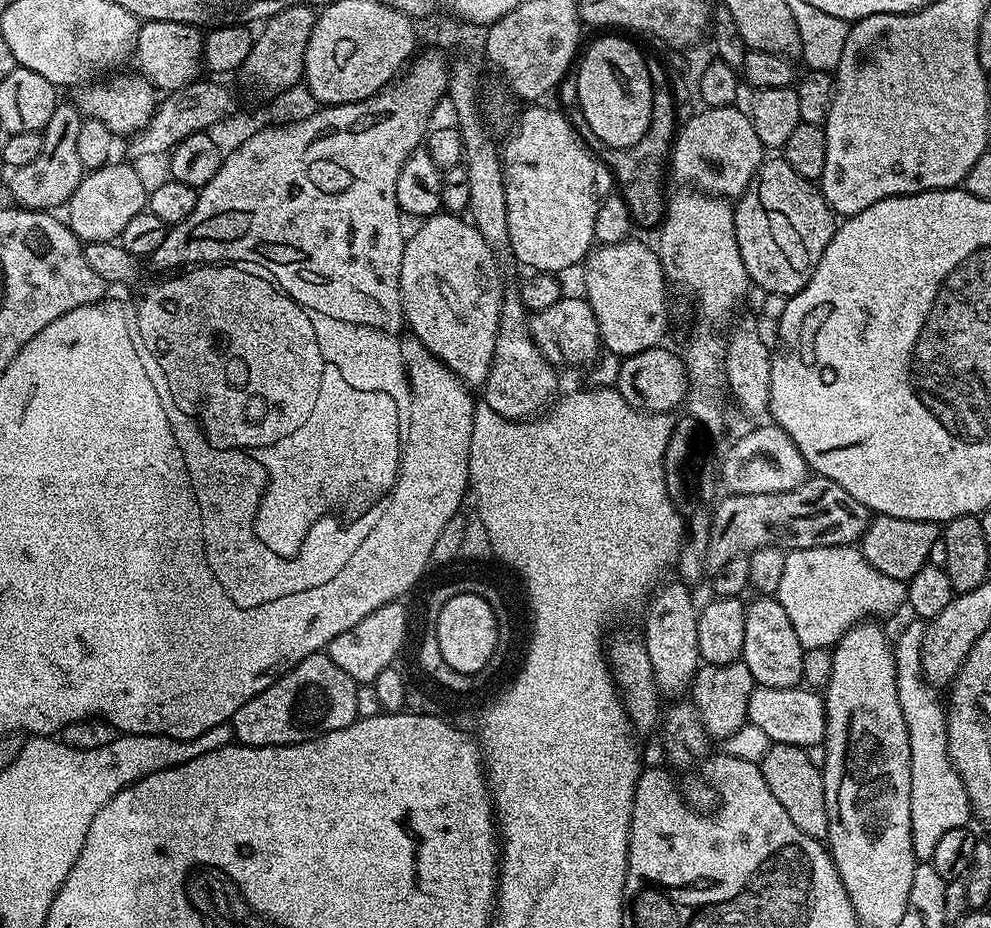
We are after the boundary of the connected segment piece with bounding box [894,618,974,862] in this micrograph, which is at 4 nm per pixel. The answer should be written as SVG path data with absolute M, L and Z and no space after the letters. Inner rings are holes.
M919 618L909 621L901 630L900 637L894 640L894 655L902 718L906 718L906 730L910 738L910 838L917 861L928 862L931 861L938 841L949 830L969 827L974 813L968 801L966 786L962 778L958 778L948 757L945 705L936 701L937 693L920 671L925 621Z

